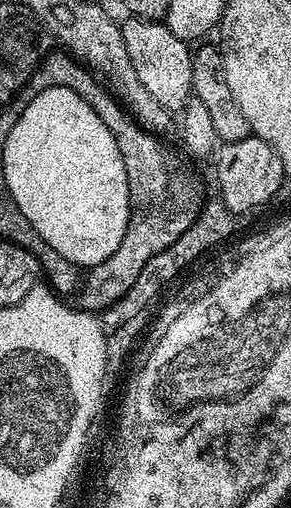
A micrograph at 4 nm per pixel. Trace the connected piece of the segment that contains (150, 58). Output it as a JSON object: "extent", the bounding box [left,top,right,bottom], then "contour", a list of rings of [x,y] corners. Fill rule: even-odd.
{"extent":[121,17,193,112],"contour":[[[130,17],[129,23],[121,26],[121,35],[127,44],[127,56],[131,56],[131,68],[135,68],[135,76],[171,112],[185,109],[193,93],[193,55],[190,47],[181,38],[176,38],[165,27],[164,21],[145,22],[142,18]]]}

